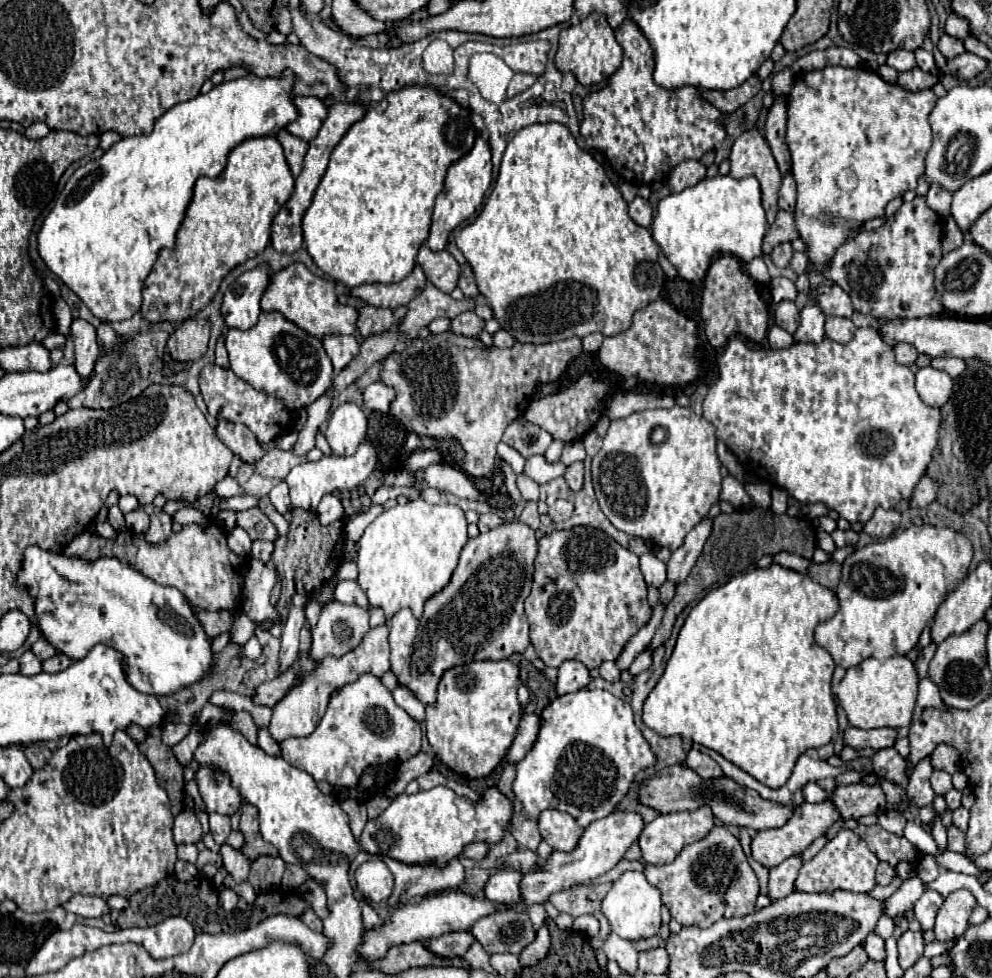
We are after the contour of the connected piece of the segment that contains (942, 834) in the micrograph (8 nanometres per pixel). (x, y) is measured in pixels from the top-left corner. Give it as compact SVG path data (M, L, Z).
M939 815L933 817L933 821L929 823L929 829L931 829L931 835L933 839L937 841L937 845L940 851L945 851L947 849L947 831L939 819Z

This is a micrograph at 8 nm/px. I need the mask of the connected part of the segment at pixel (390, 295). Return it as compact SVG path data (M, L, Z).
M417 265L403 281L399 283L373 283L373 285L359 285L355 289L349 289L349 293L353 297L363 299L365 303L373 305L373 307L389 307L395 309L399 305L407 305L413 299L413 293L417 293L417 289L421 289L421 285L427 283L425 273L421 271L421 267Z

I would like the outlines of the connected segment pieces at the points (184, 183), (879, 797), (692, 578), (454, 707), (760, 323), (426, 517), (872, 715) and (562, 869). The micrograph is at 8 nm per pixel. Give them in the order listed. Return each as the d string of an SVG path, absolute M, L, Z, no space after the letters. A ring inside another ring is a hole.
M285 71L281 79L245 75L237 81L225 81L215 85L209 93L197 95L195 99L175 105L163 113L155 121L153 133L125 137L101 159L79 167L65 183L65 189L57 197L55 207L45 217L37 235L39 255L47 269L55 273L75 295L79 295L97 319L107 323L131 319L141 309L143 281L157 259L157 251L163 247L171 249L175 245L175 233L185 217L185 207L191 201L197 177L217 177L235 145L249 137L275 135L291 123L297 117L291 85L293 73L289 71Z
M879 783L841 785L833 791L831 803L841 813L843 819L859 819L869 813L881 815L885 811L885 793Z
M745 507L745 509L735 509L731 515L725 515L725 513L717 515L713 519L713 533L707 539L705 549L703 549L701 557L697 559L695 567L691 569L689 577L683 583L677 585L675 597L667 605L665 617L655 631L655 637L649 645L649 651L655 651L657 647L661 647L671 637L671 629L673 629L677 615L691 601L701 599L703 593L707 593L711 587L727 583L731 577L753 569L755 563L763 555L777 555L781 551L797 553L797 555L811 559L811 555L815 551L815 531L813 531L811 523L801 519L801 517L789 517L787 513L777 515L771 509L761 509L761 507Z
M475 661L449 669L437 689L437 703L427 707L427 739L437 759L469 779L487 777L513 743L521 705L517 701L519 669L511 661Z
M721 255L717 257L703 281L703 293L701 293L701 319L705 325L707 341L713 347L723 347L733 333L741 333L743 337L759 343L765 339L769 331L769 311L765 301L759 297L751 277L745 273L741 261L733 255Z
M423 499L407 501L405 505L395 505L387 511L383 511L363 533L359 539L359 551L357 551L357 567L359 567L359 579L357 583L365 591L369 599L369 607L381 607L385 611L385 617L391 619L399 609L409 607L415 617L421 617L423 603L437 591L441 591L455 567L459 553L463 545L467 543L467 521L461 507L451 503L427 503Z
M889 657L887 661L865 659L857 667L847 669L841 683L835 687L835 695L847 713L853 727L875 729L875 727L907 727L913 717L917 699L917 673L915 665L907 657Z
M615 811L609 817L593 821L583 837L579 839L577 849L571 853L561 853L553 851L553 855L543 863L543 867L535 873L523 875L521 879L521 905L533 905L533 903L543 903L549 899L551 893L569 889L573 885L591 881L609 869L613 869L625 855L625 851L639 839L639 833L643 831L645 821L639 813L627 813L627 811Z

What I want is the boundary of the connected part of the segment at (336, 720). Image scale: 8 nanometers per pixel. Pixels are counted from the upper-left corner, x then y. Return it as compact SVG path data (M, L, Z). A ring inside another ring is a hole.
M365 675L345 685L335 697L315 733L307 737L287 737L279 743L281 757L291 765L305 769L315 781L327 781L333 787L355 787L369 765L391 759L407 761L421 749L421 725L411 719L391 697L391 691L379 677Z

